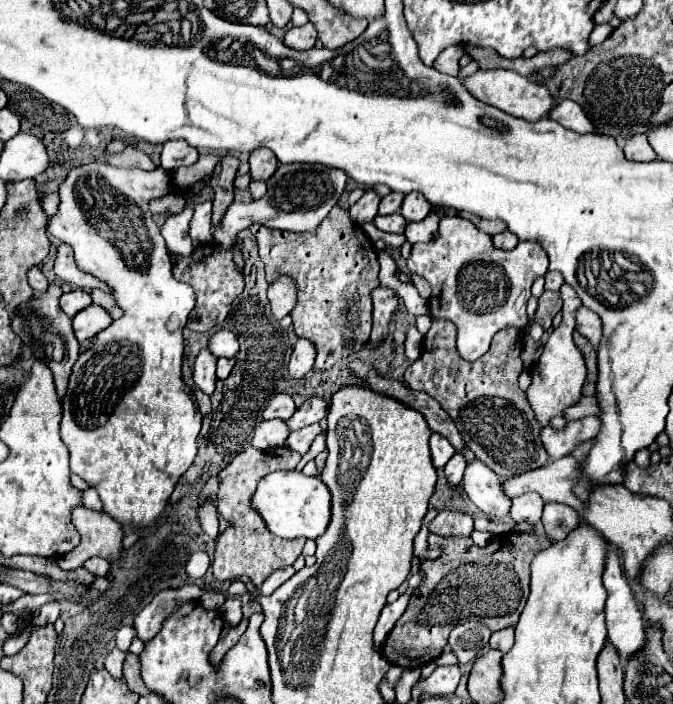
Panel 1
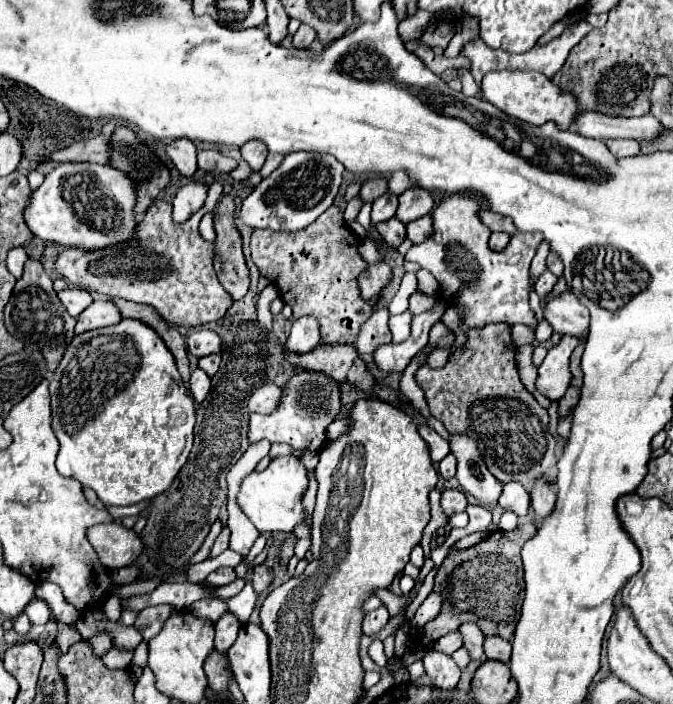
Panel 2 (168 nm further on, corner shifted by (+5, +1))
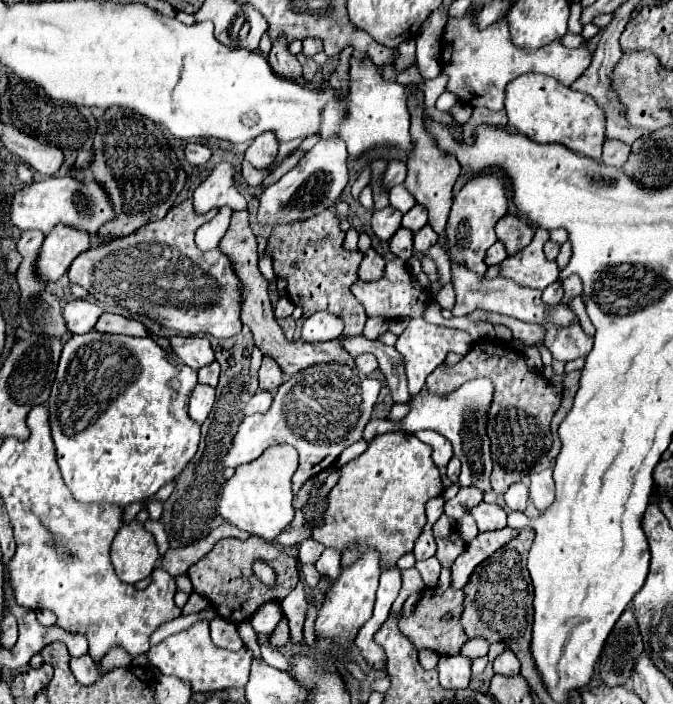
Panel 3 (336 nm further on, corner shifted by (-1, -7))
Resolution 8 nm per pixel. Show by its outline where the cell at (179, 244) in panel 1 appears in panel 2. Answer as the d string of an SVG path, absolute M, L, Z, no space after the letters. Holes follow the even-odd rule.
M188 181L188 185L182 185L174 197L172 221L176 225L182 225L184 221L188 221L188 217L194 215L204 205L206 191L208 187L202 181Z

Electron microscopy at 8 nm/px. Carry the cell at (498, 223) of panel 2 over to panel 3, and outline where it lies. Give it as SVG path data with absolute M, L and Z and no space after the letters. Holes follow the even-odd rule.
M506 215L498 221L496 235L498 235L498 241L504 243L508 255L514 255L514 253L522 251L524 247L528 247L534 237L532 227L514 215Z

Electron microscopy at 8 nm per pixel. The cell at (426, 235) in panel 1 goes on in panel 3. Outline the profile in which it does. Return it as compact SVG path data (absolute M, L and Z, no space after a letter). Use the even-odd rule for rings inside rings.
M430 225L422 227L418 233L414 233L414 249L416 251L426 251L428 247L438 243L438 235L432 231Z

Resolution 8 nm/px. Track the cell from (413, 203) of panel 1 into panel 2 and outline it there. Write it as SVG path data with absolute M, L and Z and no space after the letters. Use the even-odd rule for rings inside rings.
M420 187L406 189L400 195L400 205L398 205L396 217L402 223L410 223L410 221L416 221L416 219L428 215L430 209L432 209L432 205L434 205L434 199L432 199L430 191L420 189Z

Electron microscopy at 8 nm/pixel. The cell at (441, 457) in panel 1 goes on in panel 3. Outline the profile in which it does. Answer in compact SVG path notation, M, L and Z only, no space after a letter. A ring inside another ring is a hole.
M420 431L420 433L416 433L416 437L422 443L426 443L426 445L432 447L432 461L438 467L446 467L448 465L448 461L452 459L452 445L448 445L446 437L442 437L436 431Z

